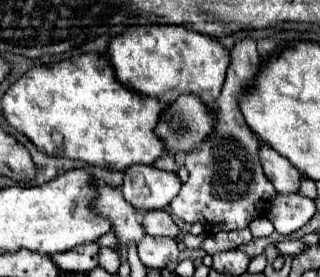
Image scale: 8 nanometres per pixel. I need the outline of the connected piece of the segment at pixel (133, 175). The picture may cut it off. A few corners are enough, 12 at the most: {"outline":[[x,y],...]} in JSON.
{"outline":[[140,164],[124,172],[124,200],[158,210],[180,192],[178,174]]}

